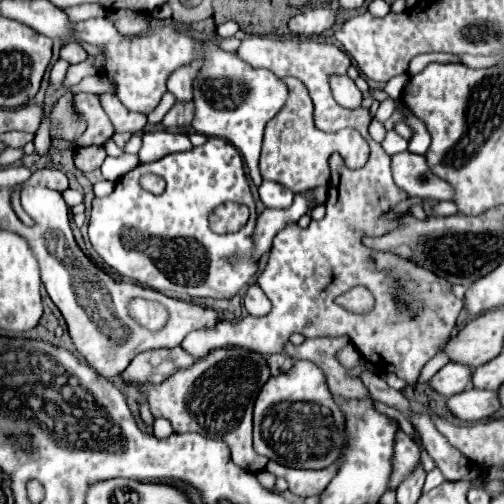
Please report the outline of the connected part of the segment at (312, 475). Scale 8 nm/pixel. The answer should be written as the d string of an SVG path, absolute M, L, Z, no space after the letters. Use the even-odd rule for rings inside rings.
M268 462L266 470L274 476L286 478L290 492L306 498L306 496L318 496L324 492L324 488L328 486L328 482L334 478L334 474L338 470L338 464L340 462L336 462L324 470L296 470L296 468L280 466L276 462Z

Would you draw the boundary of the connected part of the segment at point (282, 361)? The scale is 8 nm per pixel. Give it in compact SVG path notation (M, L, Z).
M268 354L266 362L268 362L268 368L270 368L272 376L276 376L280 372L288 372L288 368L294 364L294 360L284 356L284 354Z

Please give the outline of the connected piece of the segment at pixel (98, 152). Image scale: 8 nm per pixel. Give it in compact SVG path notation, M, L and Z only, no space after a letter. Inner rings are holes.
M92 146L92 148L80 148L76 154L74 154L74 162L76 162L76 168L80 170L96 170L102 166L106 158L106 152L102 146Z

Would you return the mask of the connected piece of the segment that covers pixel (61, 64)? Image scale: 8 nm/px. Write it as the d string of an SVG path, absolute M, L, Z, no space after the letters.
M62 58L52 66L52 72L50 72L50 84L52 84L52 90L56 90L56 88L62 84L68 66L70 66L70 64L68 64L66 60L62 60Z

